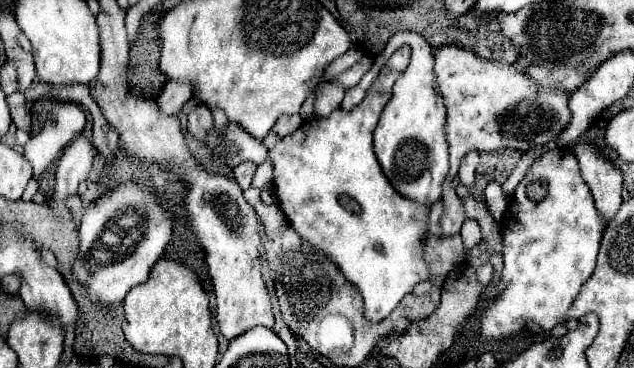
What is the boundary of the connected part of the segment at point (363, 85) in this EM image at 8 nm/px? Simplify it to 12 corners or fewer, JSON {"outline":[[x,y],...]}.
{"outline":[[397,31],[341,107],[363,101],[401,45],[411,61],[375,127],[399,193],[441,199],[449,173],[431,45]]}

